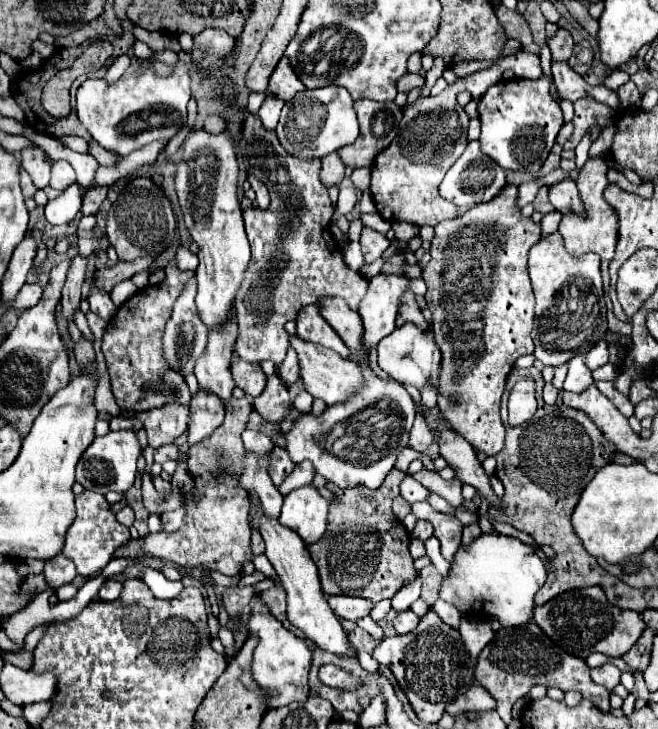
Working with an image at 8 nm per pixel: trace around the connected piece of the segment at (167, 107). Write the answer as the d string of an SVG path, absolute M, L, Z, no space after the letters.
M177 61L171 65L173 73L167 77L161 77L153 71L153 67L139 67L131 75L121 77L117 83L107 83L105 79L87 79L77 89L77 115L83 127L89 131L89 135L107 151L113 151L121 157L127 157L129 153L143 149L149 143L163 141L169 143L185 125L187 125L187 103L191 99L191 77L189 77L189 65L185 61Z

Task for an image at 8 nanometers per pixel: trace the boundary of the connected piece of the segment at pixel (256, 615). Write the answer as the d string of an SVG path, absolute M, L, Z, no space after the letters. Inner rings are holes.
M259 597L251 603L251 619L249 619L249 633L259 635L259 645L253 655L253 677L255 681L267 689L269 707L283 707L291 701L305 701L309 687L307 687L307 673L311 667L311 647L307 639L295 637L289 633L259 601ZM289 637L289 639L287 639Z

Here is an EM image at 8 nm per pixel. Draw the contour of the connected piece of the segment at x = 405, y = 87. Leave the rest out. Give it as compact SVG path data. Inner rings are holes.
M405 73L399 81L397 81L397 89L399 91L411 91L413 87L423 87L425 79L417 73Z

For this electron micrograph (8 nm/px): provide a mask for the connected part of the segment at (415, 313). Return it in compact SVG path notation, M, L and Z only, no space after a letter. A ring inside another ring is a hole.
M407 293L407 297L403 297L403 305L401 305L399 317L397 317L397 327L405 325L405 323L419 325L419 329L429 329L425 317L421 315L421 309L417 307L415 297L411 297L411 293Z

